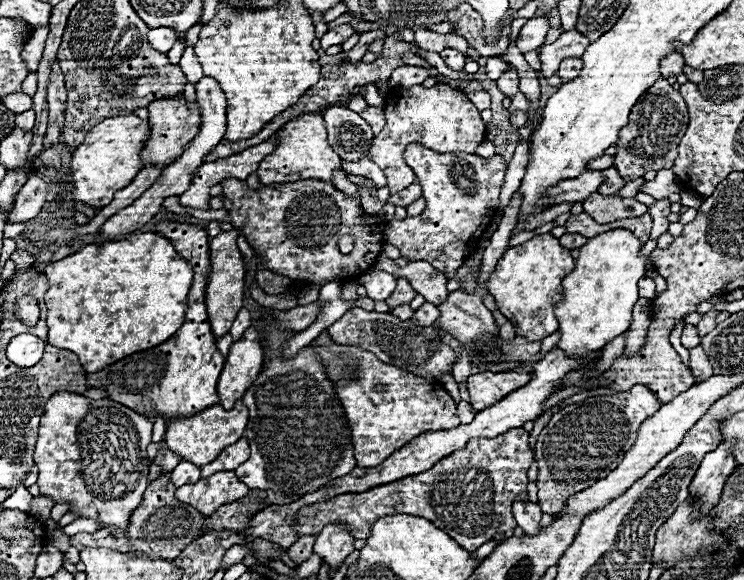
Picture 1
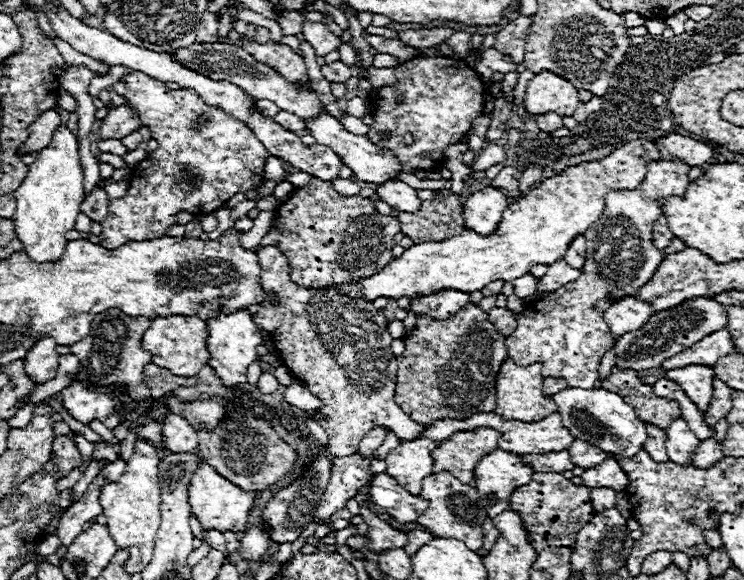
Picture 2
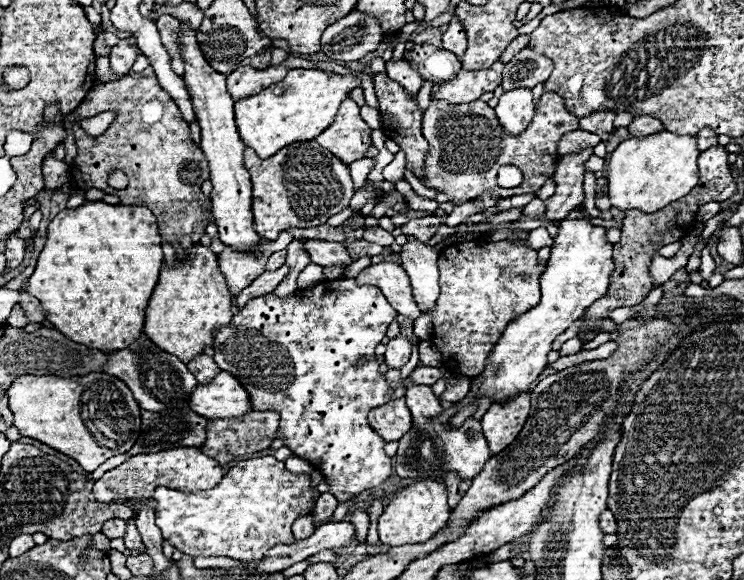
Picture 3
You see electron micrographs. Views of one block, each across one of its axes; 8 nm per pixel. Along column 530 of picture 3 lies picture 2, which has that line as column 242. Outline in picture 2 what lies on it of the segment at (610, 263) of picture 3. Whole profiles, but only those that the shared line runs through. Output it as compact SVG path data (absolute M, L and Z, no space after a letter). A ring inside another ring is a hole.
M238 310L238 312L218 312L216 318L212 318L210 322L206 322L210 328L210 336L206 340L208 348L210 348L210 366L216 370L216 374L220 376L222 384L232 388L232 386L240 386L246 382L246 368L256 360L256 346L262 344L262 336L258 326L252 320L250 310Z

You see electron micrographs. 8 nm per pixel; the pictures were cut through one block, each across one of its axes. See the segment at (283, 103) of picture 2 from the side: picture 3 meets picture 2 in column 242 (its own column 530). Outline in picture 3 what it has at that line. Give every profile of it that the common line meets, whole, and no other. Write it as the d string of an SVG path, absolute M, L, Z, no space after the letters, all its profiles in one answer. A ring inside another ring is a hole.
M524 48L518 52L504 68L502 88L504 92L514 88L534 88L536 84L542 84L552 74L552 62L538 52L530 52Z

